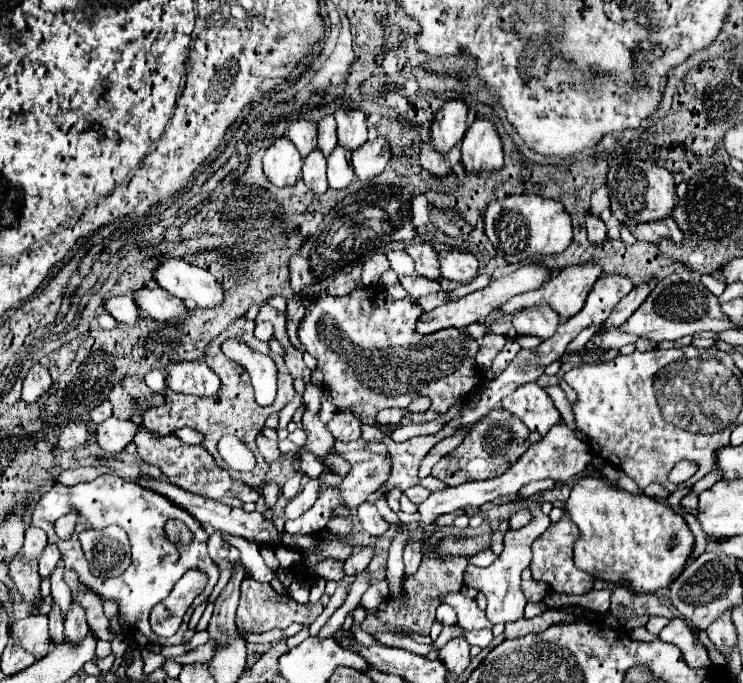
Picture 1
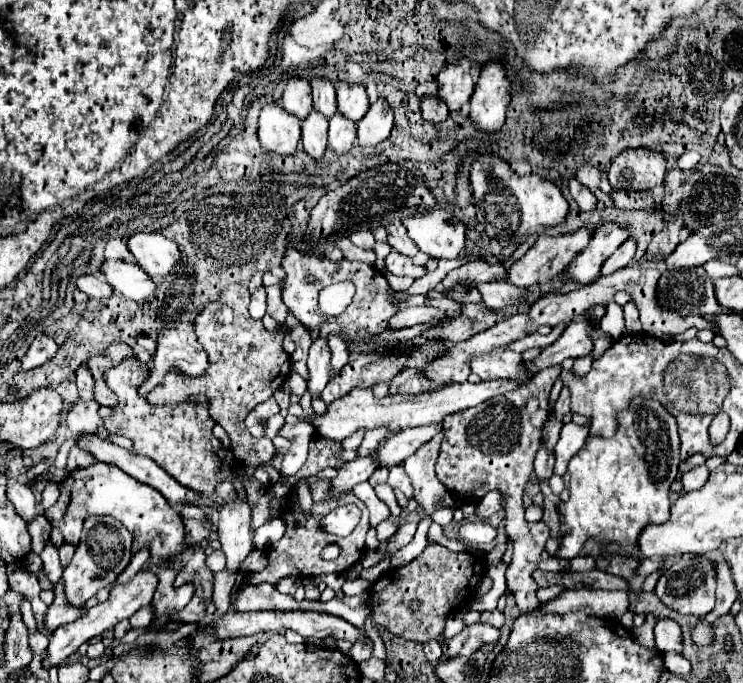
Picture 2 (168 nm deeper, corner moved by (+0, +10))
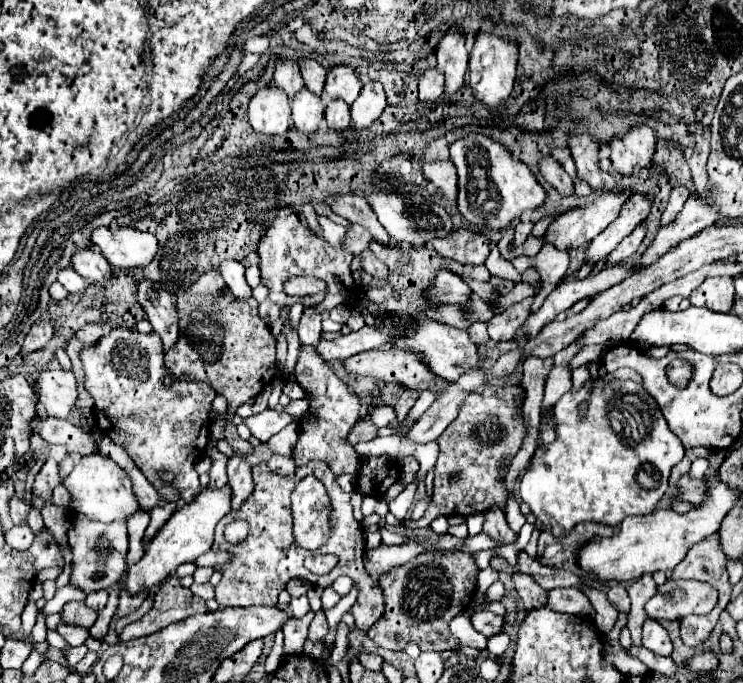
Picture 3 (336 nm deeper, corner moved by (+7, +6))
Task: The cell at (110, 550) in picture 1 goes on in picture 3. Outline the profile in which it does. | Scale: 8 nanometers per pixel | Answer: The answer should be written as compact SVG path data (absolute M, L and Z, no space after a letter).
M73 514L69 528L69 546L73 552L73 574L71 584L83 592L97 592L119 582L127 570L127 526L125 522L99 522Z

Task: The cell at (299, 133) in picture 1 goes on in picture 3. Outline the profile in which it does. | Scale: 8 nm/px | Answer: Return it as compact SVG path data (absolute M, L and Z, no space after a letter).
M277 58L275 72L273 72L273 84L277 88L283 88L289 98L293 98L303 88L303 78L299 72L299 64L293 58Z

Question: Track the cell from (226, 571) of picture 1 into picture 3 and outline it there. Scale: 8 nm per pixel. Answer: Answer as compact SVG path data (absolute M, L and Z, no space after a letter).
M171 578L167 584L161 586L159 594L155 596L153 608L141 620L123 628L123 632L119 634L119 642L153 634L173 622L181 622L193 614L207 610L205 602L193 602L193 600L195 596L191 594L191 590L181 588L179 580Z

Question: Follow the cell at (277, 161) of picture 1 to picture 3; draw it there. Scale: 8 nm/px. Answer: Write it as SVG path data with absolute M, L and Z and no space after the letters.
M277 86L257 90L249 102L249 124L255 132L285 136L289 130L291 104L289 96Z

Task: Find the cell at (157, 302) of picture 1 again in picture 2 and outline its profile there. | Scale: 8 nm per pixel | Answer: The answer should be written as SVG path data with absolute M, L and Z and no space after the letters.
M104 260L102 274L106 276L106 282L120 294L124 294L128 300L134 302L150 302L156 298L156 284L140 266L120 260Z

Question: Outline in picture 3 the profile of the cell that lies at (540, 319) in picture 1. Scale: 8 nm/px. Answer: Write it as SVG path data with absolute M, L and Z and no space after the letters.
M439 270L431 286L425 288L425 298L433 304L465 304L471 288L453 272Z

